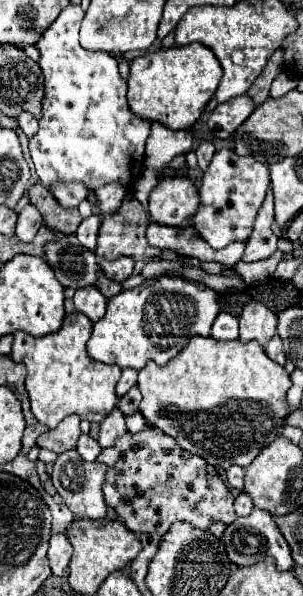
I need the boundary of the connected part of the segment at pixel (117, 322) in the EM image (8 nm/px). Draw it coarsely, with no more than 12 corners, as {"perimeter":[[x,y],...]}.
{"perimeter":[[156,277],[112,297],[88,357],[166,365],[208,337],[218,293]]}

